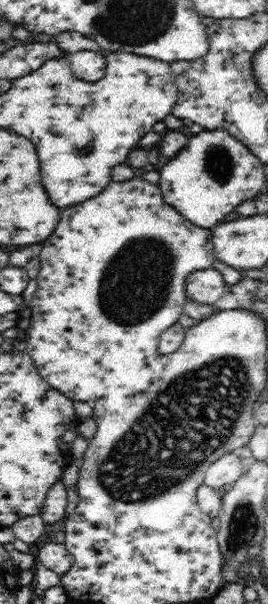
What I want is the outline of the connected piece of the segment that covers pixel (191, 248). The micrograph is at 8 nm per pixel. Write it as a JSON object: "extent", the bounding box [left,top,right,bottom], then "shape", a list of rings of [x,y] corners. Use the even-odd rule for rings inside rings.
{"extent":[20,177,216,409],"shape":[[[137,177],[125,182],[111,181],[97,196],[78,205],[61,209],[60,221],[56,229],[52,231],[52,235],[43,241],[43,248],[38,256],[41,268],[36,277],[37,291],[24,305],[30,311],[30,318],[25,320],[24,325],[20,328],[21,338],[26,342],[24,352],[30,355],[42,379],[73,403],[82,401],[95,404],[98,399],[102,399],[112,409],[120,407],[126,401],[126,397],[132,397],[132,393],[142,391],[152,380],[156,381],[158,369],[155,365],[160,355],[158,352],[160,336],[168,327],[178,323],[178,319],[183,313],[183,305],[188,298],[184,285],[186,277],[194,271],[212,268],[212,263],[216,259],[211,229],[198,227],[189,222],[182,217],[181,212],[178,212],[170,204],[166,204],[157,184]]]}

